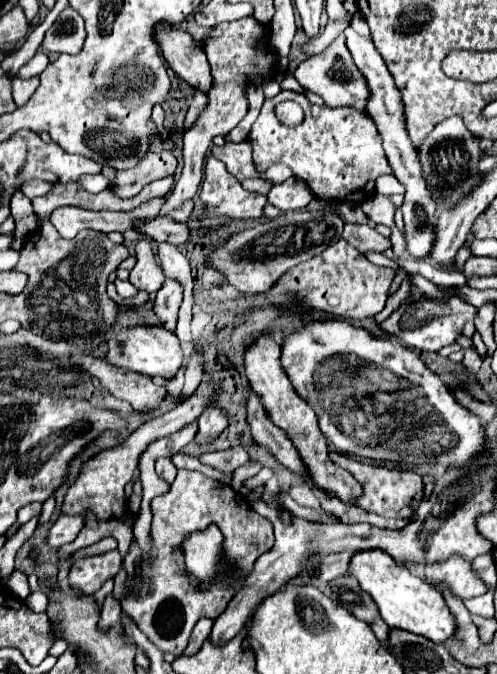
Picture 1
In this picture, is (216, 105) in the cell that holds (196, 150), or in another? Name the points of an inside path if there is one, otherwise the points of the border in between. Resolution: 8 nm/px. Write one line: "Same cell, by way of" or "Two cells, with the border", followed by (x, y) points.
Same cell, by way of (209, 128)

